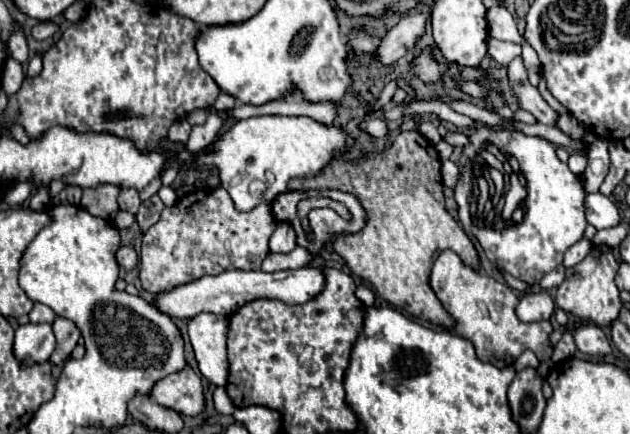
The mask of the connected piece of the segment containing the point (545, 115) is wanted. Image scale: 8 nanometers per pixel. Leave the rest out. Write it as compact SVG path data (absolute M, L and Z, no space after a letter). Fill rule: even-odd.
M515 57L511 63L509 63L509 81L511 81L511 87L519 99L519 105L521 109L527 109L529 113L535 115L535 119L539 123L545 123L545 125L551 125L555 127L557 125L557 111L553 111L547 101L539 95L537 87L533 87L529 81L527 81L527 71L523 67L523 59L521 57Z

